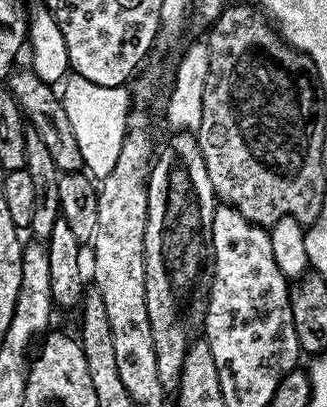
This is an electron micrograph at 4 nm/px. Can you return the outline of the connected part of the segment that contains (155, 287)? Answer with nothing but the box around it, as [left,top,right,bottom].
[144,131,216,390]

